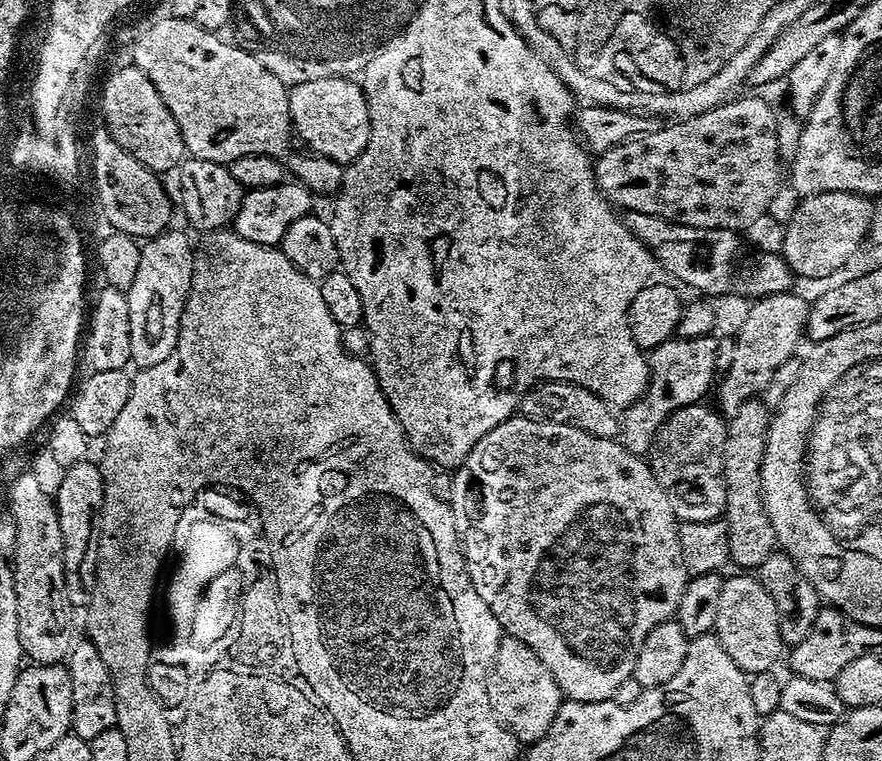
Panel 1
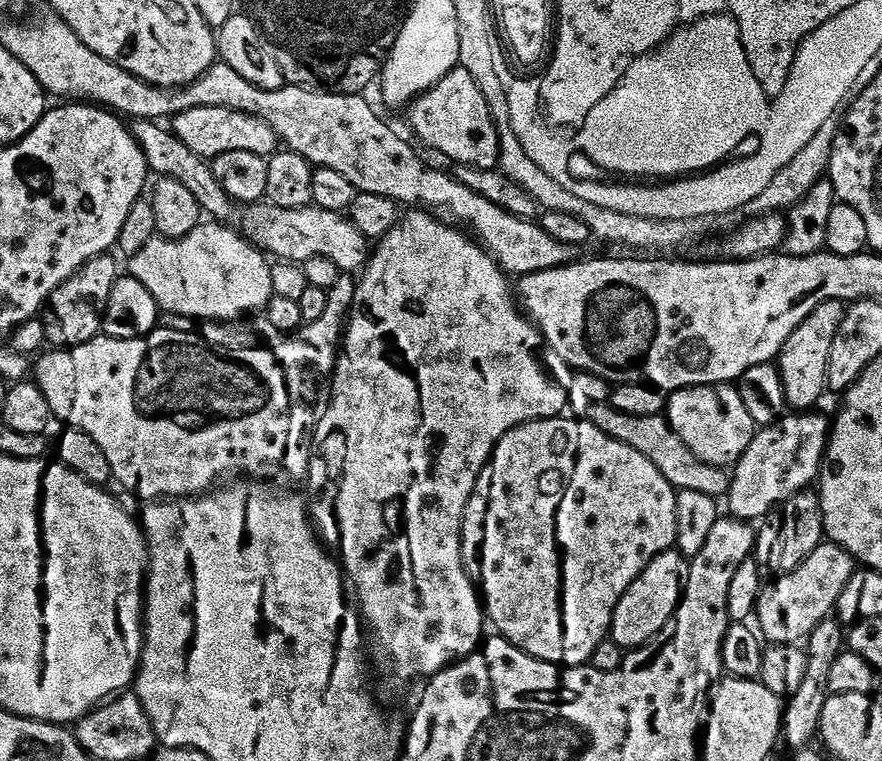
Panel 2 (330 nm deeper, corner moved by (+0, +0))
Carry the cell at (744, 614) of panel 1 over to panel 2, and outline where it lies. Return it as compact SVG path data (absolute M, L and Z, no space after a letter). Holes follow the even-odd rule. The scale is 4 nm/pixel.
M825 542L802 562L793 572L777 575L772 585L765 587L760 593L760 602L756 605L755 619L760 619L759 631L765 641L773 645L799 645L807 641L813 629L827 619L836 607L842 590L846 590L846 582L858 571L858 561L842 546Z

